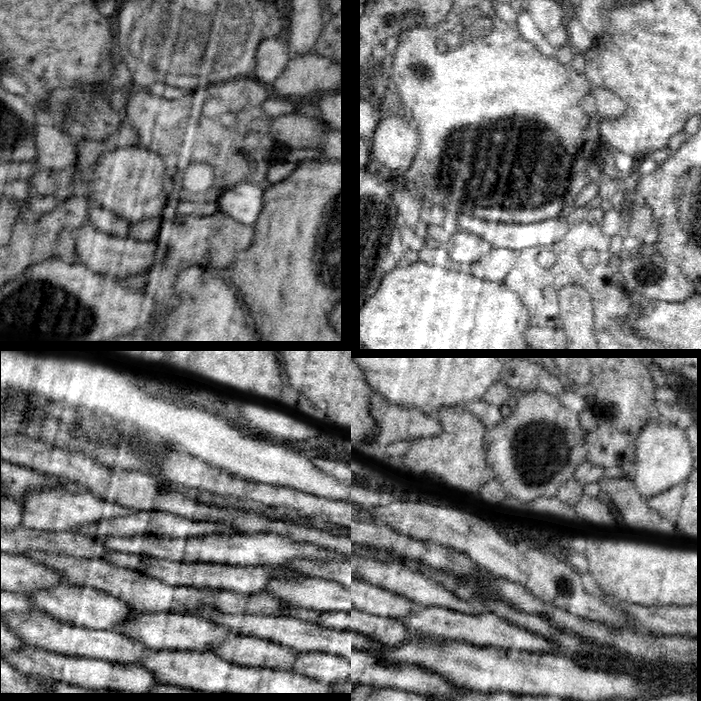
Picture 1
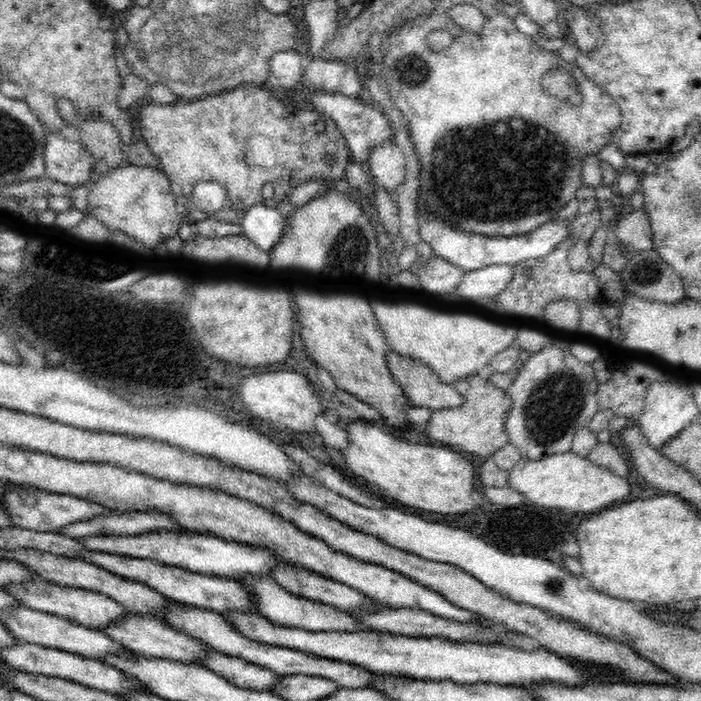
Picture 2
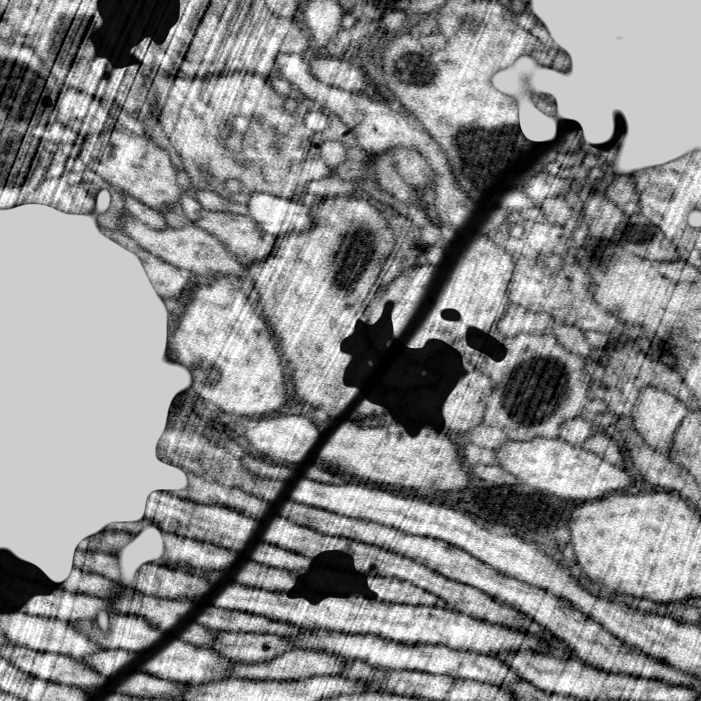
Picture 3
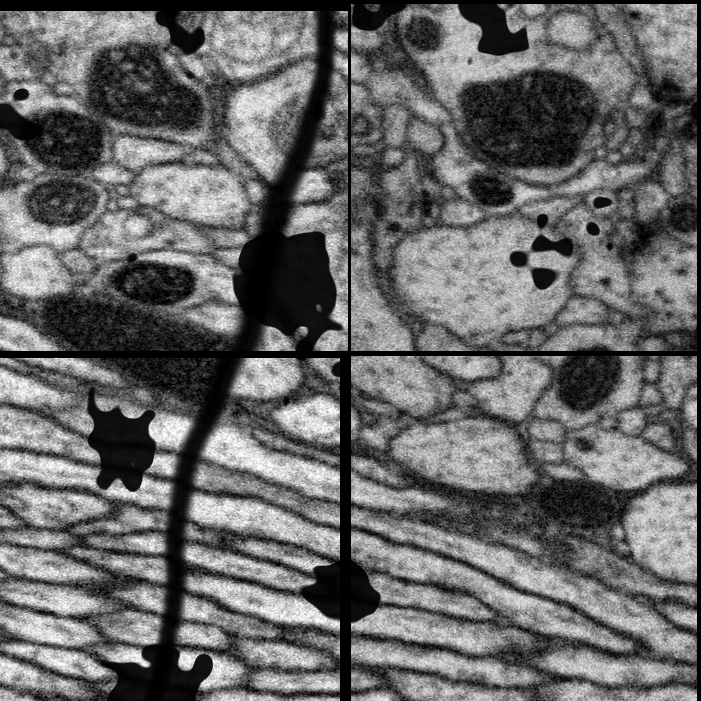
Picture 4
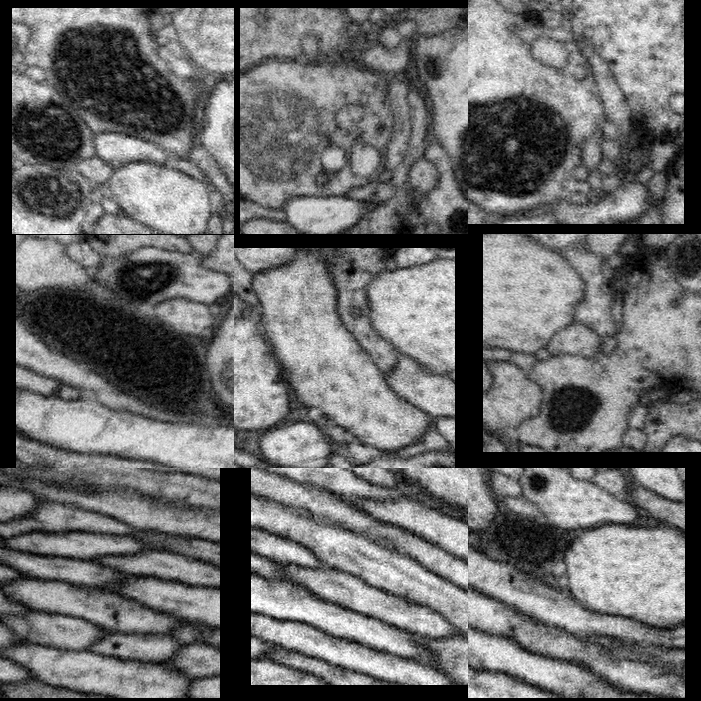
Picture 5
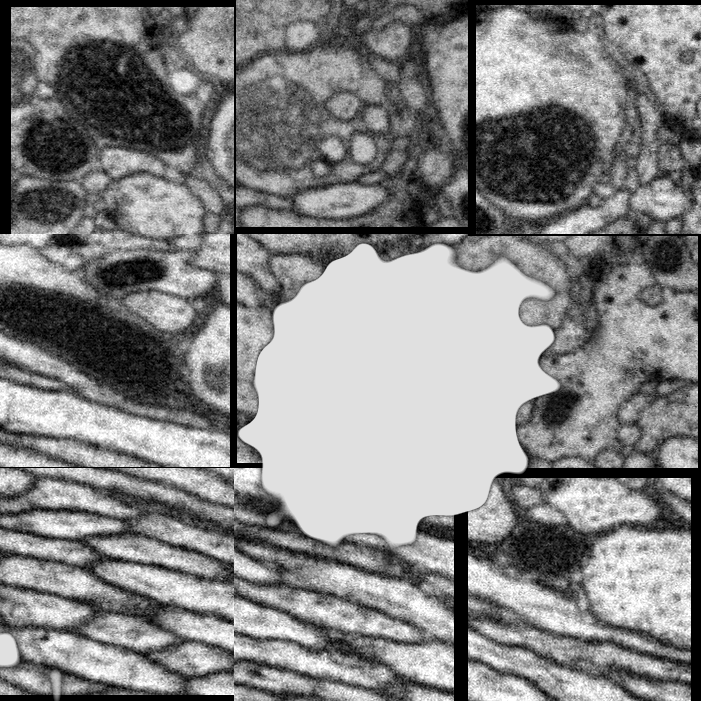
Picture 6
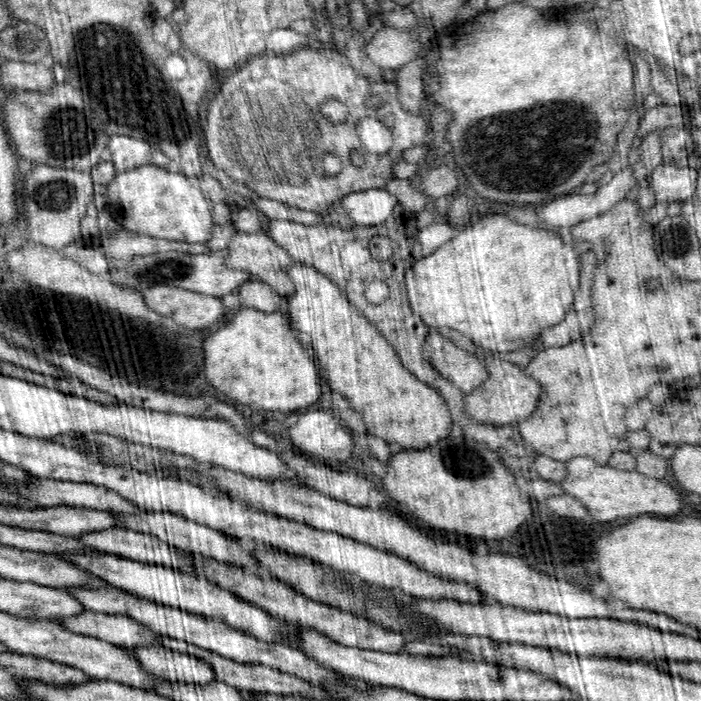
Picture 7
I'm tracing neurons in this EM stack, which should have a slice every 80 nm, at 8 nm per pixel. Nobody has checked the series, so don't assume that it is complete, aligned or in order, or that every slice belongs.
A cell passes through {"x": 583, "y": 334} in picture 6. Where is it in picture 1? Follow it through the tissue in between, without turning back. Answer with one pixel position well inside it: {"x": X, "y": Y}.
{"x": 519, "y": 373}

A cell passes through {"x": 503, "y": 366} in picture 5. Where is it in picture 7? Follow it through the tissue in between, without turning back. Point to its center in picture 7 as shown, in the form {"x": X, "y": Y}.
{"x": 511, "y": 395}

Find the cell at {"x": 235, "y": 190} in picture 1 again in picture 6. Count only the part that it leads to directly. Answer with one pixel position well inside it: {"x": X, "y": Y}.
{"x": 338, "y": 201}

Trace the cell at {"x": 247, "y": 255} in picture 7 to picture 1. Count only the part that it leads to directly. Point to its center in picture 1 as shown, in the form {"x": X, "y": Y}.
{"x": 103, "y": 253}

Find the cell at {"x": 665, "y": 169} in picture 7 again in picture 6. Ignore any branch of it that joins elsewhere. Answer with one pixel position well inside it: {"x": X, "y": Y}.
{"x": 663, "y": 199}

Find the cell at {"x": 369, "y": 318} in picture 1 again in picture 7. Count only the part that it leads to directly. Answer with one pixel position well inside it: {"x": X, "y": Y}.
{"x": 499, "y": 284}

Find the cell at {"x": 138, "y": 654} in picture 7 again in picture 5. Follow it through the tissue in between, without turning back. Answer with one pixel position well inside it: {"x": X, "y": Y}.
{"x": 198, "y": 660}

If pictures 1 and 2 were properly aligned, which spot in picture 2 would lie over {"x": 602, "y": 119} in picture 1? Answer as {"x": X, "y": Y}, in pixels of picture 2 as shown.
{"x": 592, "y": 123}

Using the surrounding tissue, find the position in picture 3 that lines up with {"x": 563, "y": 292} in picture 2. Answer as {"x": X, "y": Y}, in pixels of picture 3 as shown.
{"x": 546, "y": 243}

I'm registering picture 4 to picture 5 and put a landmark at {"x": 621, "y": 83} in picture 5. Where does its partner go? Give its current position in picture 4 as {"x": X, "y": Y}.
{"x": 649, "y": 47}

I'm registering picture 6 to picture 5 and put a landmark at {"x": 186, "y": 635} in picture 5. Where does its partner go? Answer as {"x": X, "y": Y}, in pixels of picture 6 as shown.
{"x": 202, "y": 633}

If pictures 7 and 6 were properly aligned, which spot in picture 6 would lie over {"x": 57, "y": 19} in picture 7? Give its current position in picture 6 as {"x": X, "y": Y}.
{"x": 45, "y": 37}

